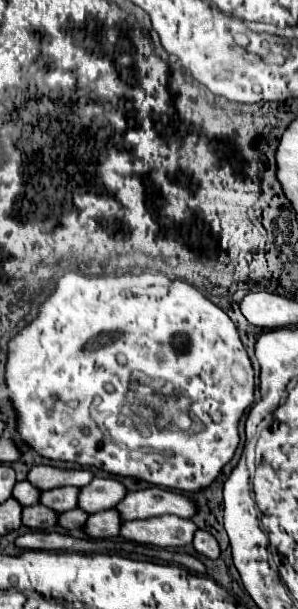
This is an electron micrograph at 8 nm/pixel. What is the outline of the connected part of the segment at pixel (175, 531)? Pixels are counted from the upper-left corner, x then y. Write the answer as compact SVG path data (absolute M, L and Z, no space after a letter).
M158 516L146 520L130 520L122 524L120 536L138 544L154 544L160 548L176 548L192 542L198 526L178 516Z

